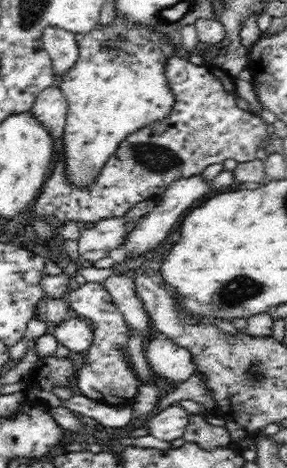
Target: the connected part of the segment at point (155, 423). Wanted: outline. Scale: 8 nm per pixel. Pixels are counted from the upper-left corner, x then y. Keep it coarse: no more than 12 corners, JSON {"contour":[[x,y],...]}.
{"contour":[[172,403],[147,420],[149,434],[170,442],[190,414]]}

